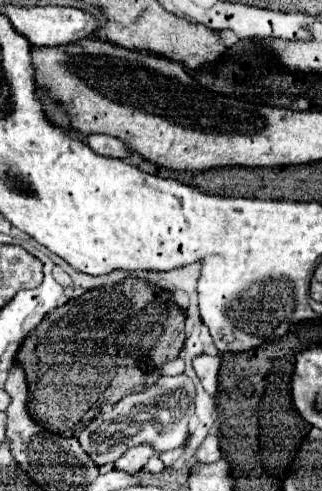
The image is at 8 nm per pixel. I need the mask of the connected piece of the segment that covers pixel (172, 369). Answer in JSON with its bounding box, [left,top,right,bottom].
[160,357,185,376]

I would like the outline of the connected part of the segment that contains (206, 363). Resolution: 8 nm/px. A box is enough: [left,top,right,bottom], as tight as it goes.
[193,356,221,398]

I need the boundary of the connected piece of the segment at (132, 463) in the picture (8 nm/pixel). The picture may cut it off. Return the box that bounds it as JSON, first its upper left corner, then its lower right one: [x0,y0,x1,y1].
[115,444,159,472]

